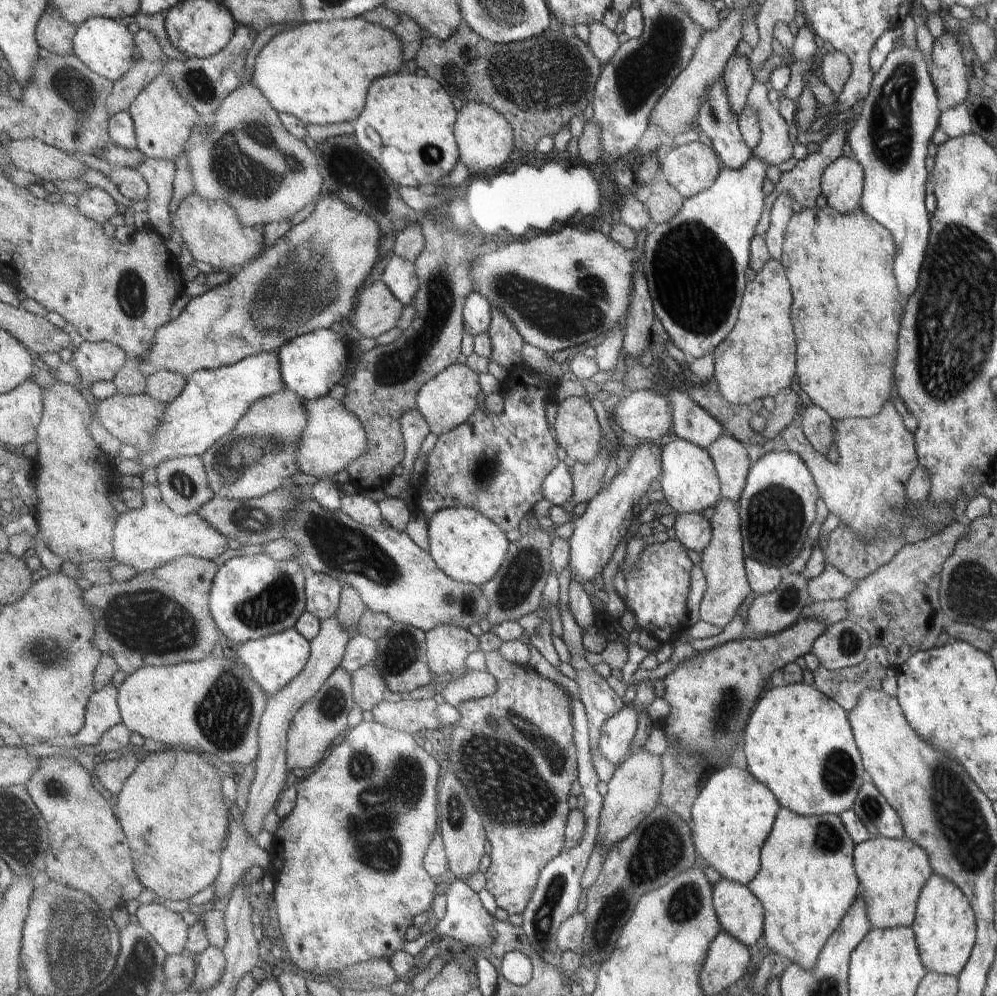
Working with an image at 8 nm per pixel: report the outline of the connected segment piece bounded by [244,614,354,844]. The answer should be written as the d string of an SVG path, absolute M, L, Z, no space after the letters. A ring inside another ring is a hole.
M338 614L323 620L320 636L313 642L313 657L310 658L306 670L290 686L286 686L286 690L270 696L270 702L261 724L261 757L254 764L257 769L256 778L252 782L248 808L244 813L246 830L256 840L256 844L258 844L258 836L264 830L264 820L268 818L272 810L276 810L282 792L289 788L286 782L288 782L288 770L290 769L288 743L292 722L300 709L318 696L320 689L324 688L332 674L342 666L352 640L354 636L344 630L342 622L338 620Z

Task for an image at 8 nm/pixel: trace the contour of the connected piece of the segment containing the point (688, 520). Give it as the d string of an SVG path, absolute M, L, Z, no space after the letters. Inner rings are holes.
M678 514L675 530L677 538L698 554L712 542L712 524L702 514Z

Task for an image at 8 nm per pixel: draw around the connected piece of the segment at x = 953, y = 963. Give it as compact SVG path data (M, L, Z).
M932 873L918 897L912 932L926 971L957 977L970 958L977 935L975 916L966 896L947 878Z

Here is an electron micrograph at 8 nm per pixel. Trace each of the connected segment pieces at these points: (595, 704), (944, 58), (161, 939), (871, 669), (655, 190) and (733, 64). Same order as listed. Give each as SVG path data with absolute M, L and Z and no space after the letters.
M571 608L563 613L562 620L564 626L563 640L572 655L570 663L574 668L574 672L576 672L574 679L579 686L581 694L580 697L587 706L592 738L592 752L594 756L596 756L596 752L601 748L600 738L602 730L604 730L604 724L606 724L610 718L614 718L614 716L620 714L620 710L622 710L622 708L626 708L628 703L622 700L623 696L618 695L618 692L610 686L610 682L608 682L604 676L598 674L595 670L594 664L588 660L588 650L586 649L586 644L584 644L585 630L580 626L580 624L578 624L578 622L576 622L576 616L574 616L574 612L572 612Z
M944 31L935 39L927 68L938 98L943 98L950 108L966 102L969 79L957 36Z
M152 902L140 906L137 915L140 924L157 938L160 946L164 947L170 955L187 952L191 926L186 924L182 913L176 913L164 904Z
M882 646L869 648L866 658L856 666L831 671L824 665L813 670L814 688L837 702L846 712L858 706L864 690L882 689L886 670L891 667L888 652Z
M665 180L651 188L646 205L652 220L659 225L676 218L682 212L686 199L670 181Z
M734 54L734 58L730 58L729 64L726 65L723 79L730 108L736 116L740 116L748 104L748 94L755 81L748 59Z

